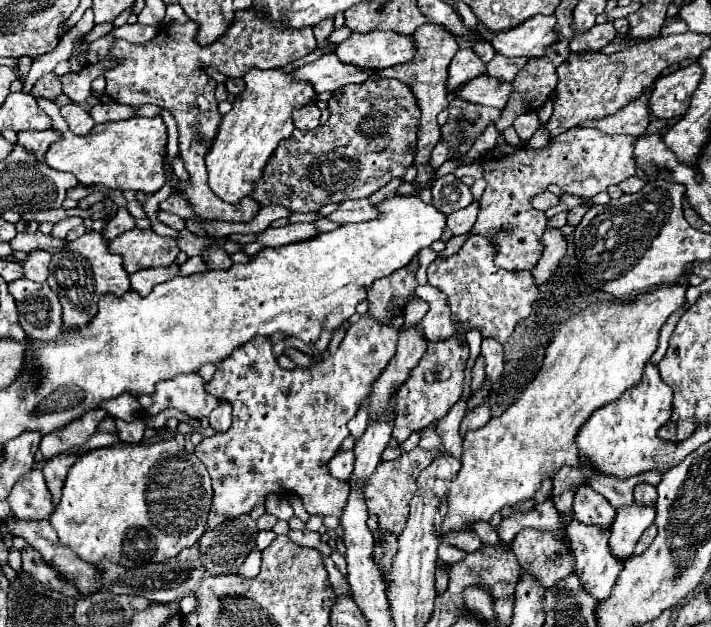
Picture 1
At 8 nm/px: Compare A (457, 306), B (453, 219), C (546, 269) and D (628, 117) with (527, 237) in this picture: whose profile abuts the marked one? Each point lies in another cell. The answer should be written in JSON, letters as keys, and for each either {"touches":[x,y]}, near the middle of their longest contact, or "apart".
{"A":{"touches":[493,253]},"B":{"touches":[472,224]},"C":{"touches":[541,248]},"D":{"touches":[608,134]}}

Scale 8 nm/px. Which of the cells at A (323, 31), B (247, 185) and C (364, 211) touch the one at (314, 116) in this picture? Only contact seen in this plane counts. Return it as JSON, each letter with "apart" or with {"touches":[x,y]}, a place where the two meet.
{"A":"apart","B":{"touches":[298,108]},"C":"apart"}

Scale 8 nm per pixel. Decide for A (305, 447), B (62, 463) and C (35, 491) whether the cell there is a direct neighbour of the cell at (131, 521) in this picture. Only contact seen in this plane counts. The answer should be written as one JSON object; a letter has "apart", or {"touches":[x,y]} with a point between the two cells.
{"A":{"touches":[211,485]},"B":{"touches":[65,479]},"C":{"touches":[52,512]}}

